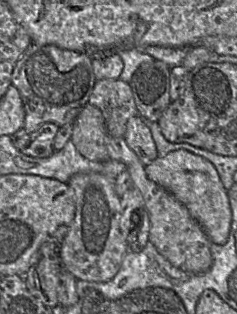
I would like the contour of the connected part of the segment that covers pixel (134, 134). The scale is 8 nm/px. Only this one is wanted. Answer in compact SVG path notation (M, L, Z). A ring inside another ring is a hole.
M140 116L128 120L124 140L145 166L158 158L152 133Z

